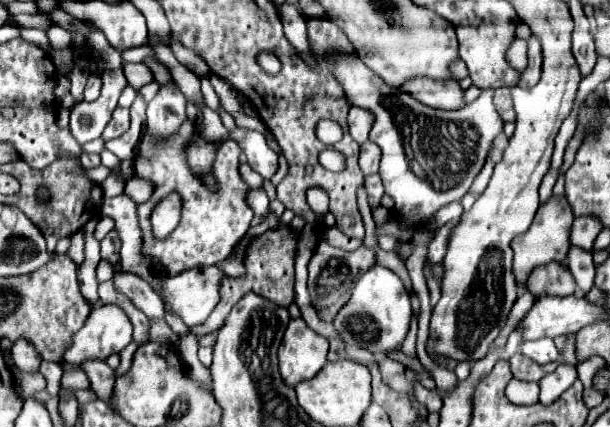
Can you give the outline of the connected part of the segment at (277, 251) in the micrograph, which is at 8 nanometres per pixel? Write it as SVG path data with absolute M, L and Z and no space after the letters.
M283 226L283 228L277 228L277 230L269 230L261 236L255 236L249 246L247 246L247 254L245 254L245 274L239 276L239 278L223 278L221 286L219 286L219 304L215 306L215 310L211 312L211 316L207 318L205 324L197 326L197 328L191 328L191 332L195 336L205 336L205 334L211 334L211 332L217 332L227 314L231 312L231 308L249 292L255 292L259 296L263 296L265 300L269 302L275 302L275 304L281 304L281 306L289 306L293 300L295 300L295 292L293 292L293 282L295 282L295 270L293 270L293 264L295 264L295 246L297 246L297 238L293 236L291 228Z

